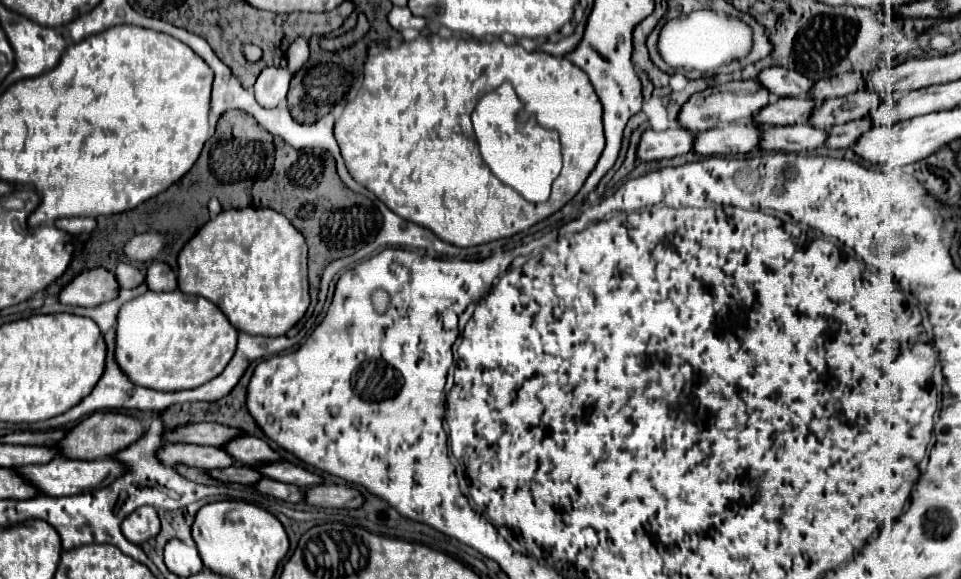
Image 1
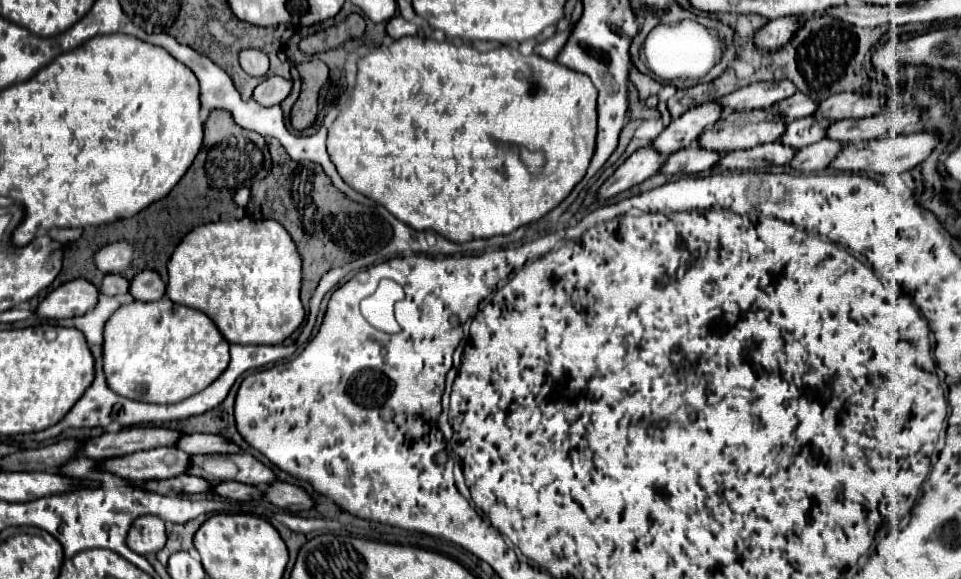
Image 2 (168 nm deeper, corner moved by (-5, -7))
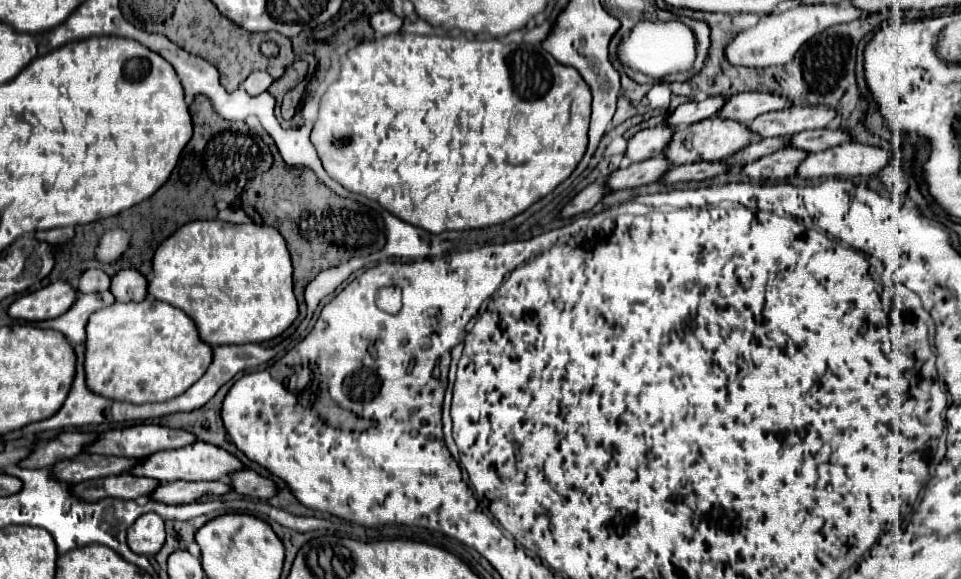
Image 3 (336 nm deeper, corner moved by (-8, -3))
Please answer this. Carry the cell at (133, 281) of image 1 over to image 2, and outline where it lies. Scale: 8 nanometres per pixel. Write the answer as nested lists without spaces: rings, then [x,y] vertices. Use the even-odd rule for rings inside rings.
[[[105,275],[101,291],[105,295],[123,295],[123,293],[129,293],[129,285],[131,281],[125,279],[123,275]]]

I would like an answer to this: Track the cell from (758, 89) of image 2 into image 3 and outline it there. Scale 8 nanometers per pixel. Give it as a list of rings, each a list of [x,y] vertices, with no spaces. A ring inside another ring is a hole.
[[[706,97],[706,99],[694,99],[688,103],[682,103],[680,107],[674,109],[674,113],[670,113],[666,117],[666,125],[670,129],[678,129],[680,125],[690,125],[690,123],[698,123],[702,119],[714,117],[718,113],[718,109],[722,107],[722,103],[726,101],[726,97]]]

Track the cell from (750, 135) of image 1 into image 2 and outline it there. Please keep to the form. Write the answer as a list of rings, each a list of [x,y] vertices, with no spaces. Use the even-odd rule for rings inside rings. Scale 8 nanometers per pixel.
[[[687,147],[683,151],[677,151],[669,155],[665,165],[661,167],[661,173],[677,175],[677,173],[699,173],[713,169],[719,159],[723,159],[723,153],[719,151],[699,151],[699,147]]]

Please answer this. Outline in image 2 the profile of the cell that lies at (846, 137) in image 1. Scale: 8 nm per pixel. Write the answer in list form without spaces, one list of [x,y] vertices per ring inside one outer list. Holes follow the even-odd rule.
[[[821,139],[815,145],[799,149],[795,159],[791,161],[793,169],[799,169],[803,173],[813,173],[813,171],[825,171],[835,155],[843,149],[845,143],[835,143],[835,139]]]

